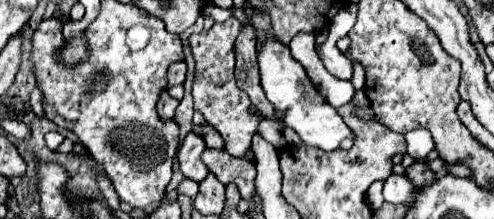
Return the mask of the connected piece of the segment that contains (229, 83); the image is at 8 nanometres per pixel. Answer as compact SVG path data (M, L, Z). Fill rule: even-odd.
M229 17L225 23L215 23L207 33L189 37L189 45L195 57L195 83L193 83L195 109L201 111L205 121L219 131L219 135L225 141L225 151L233 157L243 157L247 153L247 149L251 147L251 137L261 121L259 117L247 115L251 101L235 85L233 45L239 31L241 31L241 23L235 17Z

